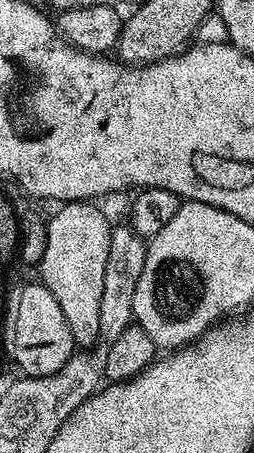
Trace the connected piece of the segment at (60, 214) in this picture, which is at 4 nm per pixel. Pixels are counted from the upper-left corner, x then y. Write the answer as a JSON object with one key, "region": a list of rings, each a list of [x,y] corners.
{"region":[[[90,201],[68,202],[60,205],[59,210],[52,218],[46,219],[47,239],[45,240],[45,256],[39,261],[37,267],[38,277],[43,286],[53,292],[53,300],[61,304],[61,312],[65,321],[69,324],[69,332],[73,332],[73,340],[76,347],[91,348],[99,339],[101,332],[101,291],[105,285],[105,263],[109,261],[109,240],[113,229],[113,222],[110,222],[101,211],[98,205]]]}

